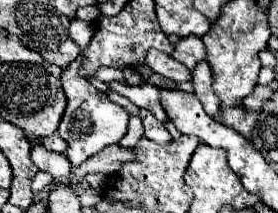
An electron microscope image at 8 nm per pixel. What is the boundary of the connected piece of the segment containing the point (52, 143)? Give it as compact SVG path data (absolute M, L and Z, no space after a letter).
M50 135L48 139L42 139L42 145L54 153L66 153L66 143L60 139L60 135Z

